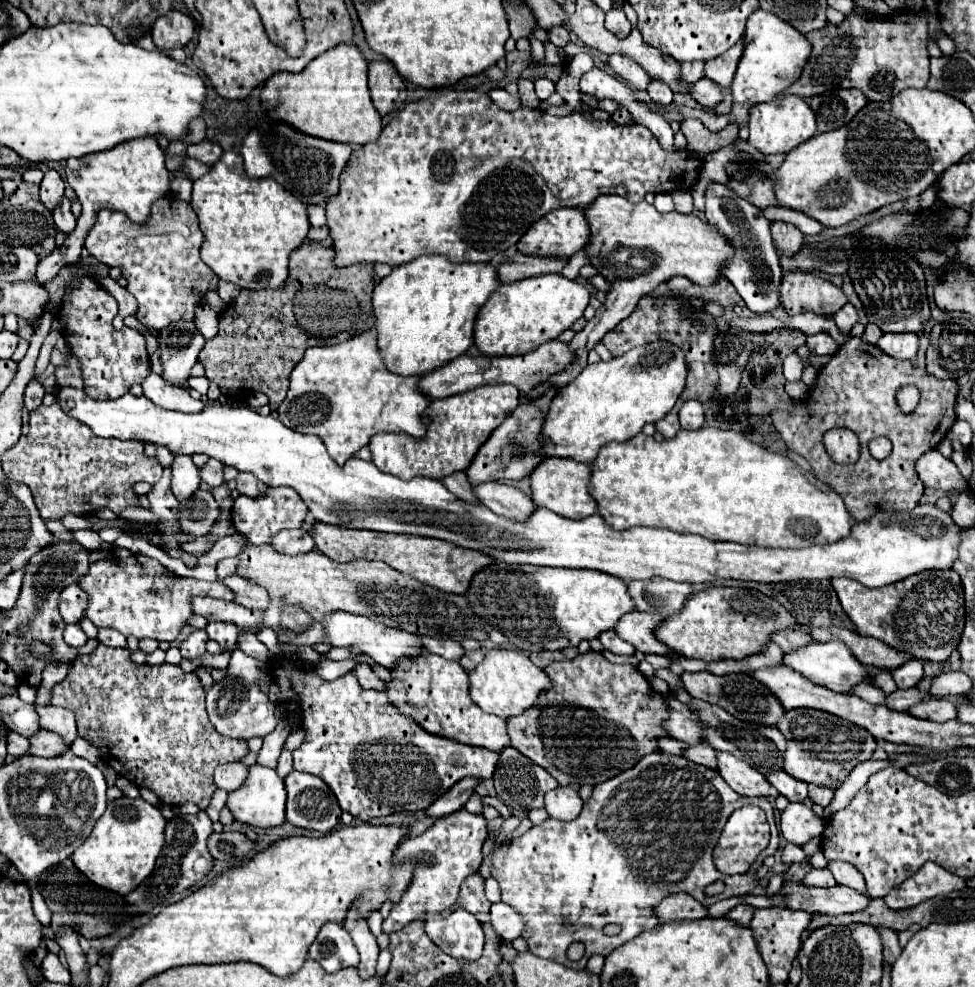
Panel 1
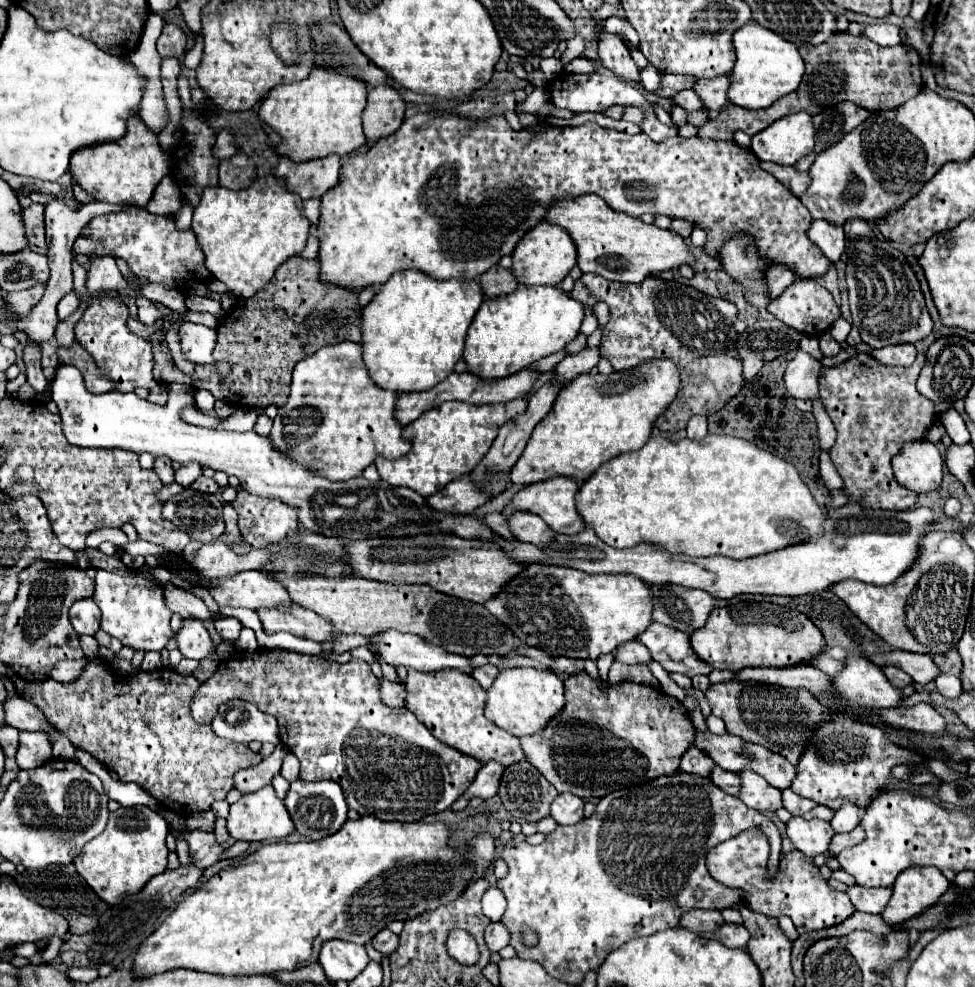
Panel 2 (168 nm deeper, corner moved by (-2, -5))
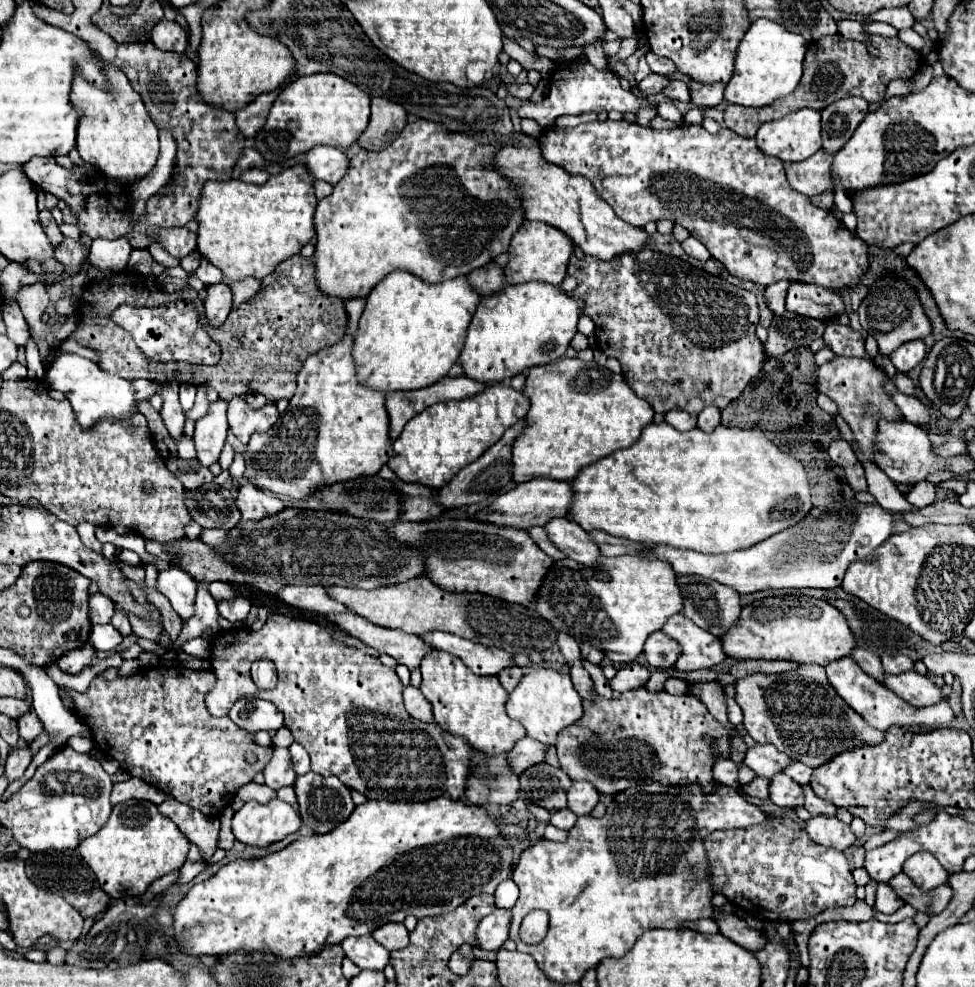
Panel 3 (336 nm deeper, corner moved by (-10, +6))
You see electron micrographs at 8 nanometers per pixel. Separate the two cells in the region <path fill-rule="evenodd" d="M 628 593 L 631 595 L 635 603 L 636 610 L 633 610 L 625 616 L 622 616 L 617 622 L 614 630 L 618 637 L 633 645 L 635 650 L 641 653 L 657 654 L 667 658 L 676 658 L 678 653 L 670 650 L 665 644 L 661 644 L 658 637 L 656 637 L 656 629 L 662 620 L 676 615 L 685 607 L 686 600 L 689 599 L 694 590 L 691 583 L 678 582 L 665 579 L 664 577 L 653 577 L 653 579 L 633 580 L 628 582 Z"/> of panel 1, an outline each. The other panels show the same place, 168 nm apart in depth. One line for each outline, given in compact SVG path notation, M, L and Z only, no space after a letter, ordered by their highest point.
M653 577L628 582L628 593L635 603L636 610L657 613L666 619L682 611L694 590L688 582Z
M633 610L619 619L614 630L618 637L633 645L635 650L637 649L641 653L654 653L670 659L676 658L678 653L670 650L665 644L661 644L661 641L656 637L656 629L662 620L664 617L657 613Z

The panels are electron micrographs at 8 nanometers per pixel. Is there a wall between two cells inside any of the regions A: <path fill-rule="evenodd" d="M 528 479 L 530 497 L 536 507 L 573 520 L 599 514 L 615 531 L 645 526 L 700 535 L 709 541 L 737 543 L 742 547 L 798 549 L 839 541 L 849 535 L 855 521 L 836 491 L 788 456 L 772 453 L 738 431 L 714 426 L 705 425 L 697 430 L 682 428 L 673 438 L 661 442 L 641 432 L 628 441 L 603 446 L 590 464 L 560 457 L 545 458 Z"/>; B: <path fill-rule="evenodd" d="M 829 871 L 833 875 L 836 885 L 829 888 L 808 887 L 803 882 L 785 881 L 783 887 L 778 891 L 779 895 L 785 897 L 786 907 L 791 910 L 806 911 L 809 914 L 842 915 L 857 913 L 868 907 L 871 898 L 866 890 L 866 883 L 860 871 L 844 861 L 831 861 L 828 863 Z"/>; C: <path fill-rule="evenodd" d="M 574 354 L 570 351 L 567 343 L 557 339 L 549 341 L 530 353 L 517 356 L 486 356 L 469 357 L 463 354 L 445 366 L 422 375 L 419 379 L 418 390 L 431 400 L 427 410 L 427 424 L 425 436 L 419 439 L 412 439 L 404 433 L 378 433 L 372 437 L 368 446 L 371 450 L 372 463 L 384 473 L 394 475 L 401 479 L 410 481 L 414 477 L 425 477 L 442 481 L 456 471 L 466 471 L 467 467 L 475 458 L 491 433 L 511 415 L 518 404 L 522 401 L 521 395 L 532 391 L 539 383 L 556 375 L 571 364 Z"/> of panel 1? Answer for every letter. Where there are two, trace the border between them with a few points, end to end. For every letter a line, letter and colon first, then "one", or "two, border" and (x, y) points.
A: two, border (590, 464), (587, 489), (591, 498), (596, 503), (596, 513)
B: two, border (836, 884), (848, 886), (867, 895)
C: two, border (521, 394), (510, 383), (493, 383), (476, 386), (465, 392), (434, 398), (431, 401)

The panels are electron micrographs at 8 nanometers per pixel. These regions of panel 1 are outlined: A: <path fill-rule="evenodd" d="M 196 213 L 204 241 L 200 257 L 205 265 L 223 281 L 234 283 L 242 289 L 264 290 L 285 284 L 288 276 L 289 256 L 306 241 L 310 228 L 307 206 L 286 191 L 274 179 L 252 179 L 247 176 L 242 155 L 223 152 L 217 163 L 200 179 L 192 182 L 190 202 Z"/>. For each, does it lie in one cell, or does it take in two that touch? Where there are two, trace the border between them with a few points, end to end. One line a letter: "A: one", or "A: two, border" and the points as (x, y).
A: one

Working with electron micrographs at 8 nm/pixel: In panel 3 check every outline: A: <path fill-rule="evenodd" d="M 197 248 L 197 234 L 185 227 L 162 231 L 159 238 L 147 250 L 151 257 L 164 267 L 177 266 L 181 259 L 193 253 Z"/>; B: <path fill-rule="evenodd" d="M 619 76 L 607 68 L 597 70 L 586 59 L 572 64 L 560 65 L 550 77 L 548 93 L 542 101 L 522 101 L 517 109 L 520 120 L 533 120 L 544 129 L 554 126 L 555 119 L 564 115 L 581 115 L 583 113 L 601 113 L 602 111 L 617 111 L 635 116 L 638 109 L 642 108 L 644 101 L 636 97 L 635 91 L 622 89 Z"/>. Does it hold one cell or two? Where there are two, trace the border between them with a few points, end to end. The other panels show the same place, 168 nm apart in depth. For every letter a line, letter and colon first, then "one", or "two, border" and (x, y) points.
A: two, border (156, 241), (171, 255), (180, 260)
B: one

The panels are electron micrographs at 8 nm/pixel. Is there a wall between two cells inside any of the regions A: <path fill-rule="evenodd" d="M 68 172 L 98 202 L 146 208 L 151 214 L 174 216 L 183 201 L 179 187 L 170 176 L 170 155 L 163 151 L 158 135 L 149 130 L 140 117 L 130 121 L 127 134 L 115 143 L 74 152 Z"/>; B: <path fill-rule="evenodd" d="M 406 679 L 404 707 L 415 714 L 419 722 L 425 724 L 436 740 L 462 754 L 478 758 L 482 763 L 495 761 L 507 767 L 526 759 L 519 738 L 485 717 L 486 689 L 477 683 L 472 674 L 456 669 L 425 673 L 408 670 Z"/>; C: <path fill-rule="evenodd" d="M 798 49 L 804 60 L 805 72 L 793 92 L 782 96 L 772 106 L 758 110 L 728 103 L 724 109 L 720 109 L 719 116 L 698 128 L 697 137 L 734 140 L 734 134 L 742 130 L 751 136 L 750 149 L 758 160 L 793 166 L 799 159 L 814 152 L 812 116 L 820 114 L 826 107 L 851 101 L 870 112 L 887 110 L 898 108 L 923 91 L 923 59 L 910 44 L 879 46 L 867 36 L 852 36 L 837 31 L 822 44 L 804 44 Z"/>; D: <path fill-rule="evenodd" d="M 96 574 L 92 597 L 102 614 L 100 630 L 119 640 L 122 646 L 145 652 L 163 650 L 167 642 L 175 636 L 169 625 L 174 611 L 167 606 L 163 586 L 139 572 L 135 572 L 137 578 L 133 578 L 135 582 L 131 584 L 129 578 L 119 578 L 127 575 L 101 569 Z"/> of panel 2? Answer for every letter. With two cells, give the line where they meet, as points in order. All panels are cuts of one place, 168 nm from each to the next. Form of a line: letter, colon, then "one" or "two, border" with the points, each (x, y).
A: two, border (169, 175), (165, 175), (158, 182), (146, 203), (146, 207)
B: one
C: two, border (811, 116), (804, 110), (787, 113), (775, 119), (751, 137)
D: one

